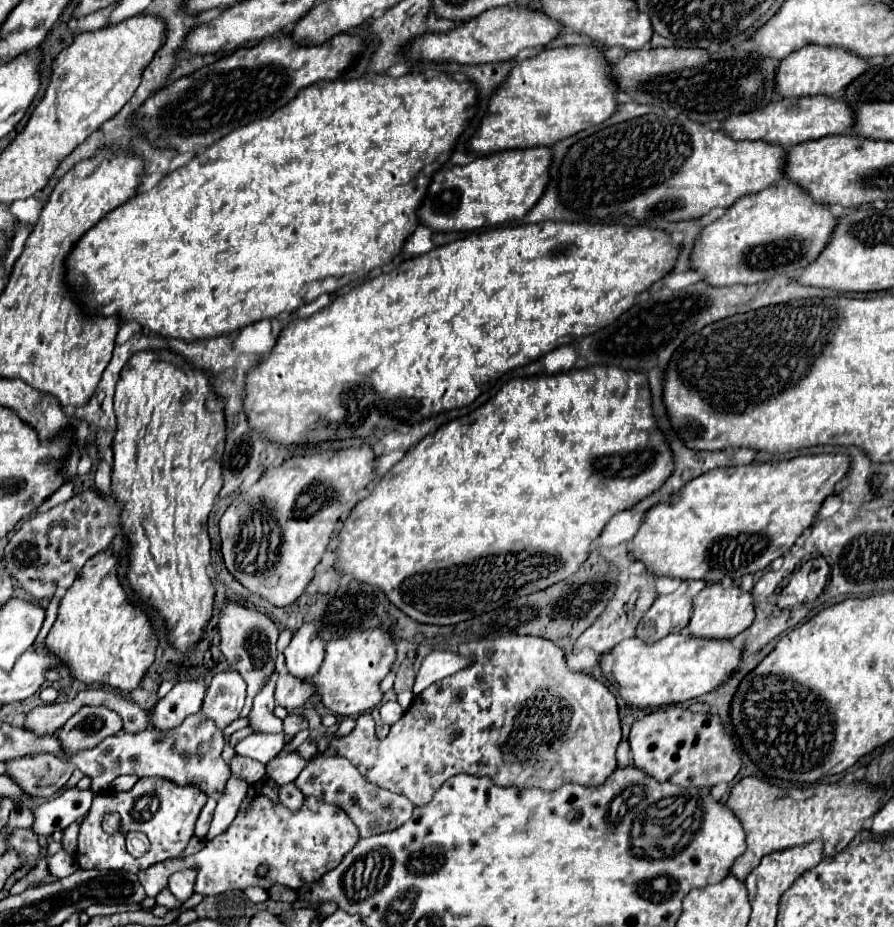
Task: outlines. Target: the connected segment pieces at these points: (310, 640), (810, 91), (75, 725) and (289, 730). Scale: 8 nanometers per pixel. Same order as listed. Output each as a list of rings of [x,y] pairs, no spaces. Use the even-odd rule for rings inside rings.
[[[306,622],[296,630],[284,650],[284,658],[286,670],[302,680],[320,670],[320,664],[324,660],[324,642],[318,636],[318,628],[314,622]]]
[[[804,46],[800,52],[792,52],[786,56],[776,72],[776,94],[798,98],[798,96],[816,96],[824,94],[830,98],[838,98],[850,82],[854,82],[868,68],[868,60],[860,58],[854,52],[846,52],[844,48],[820,48],[820,46]]]
[[[84,706],[76,712],[60,730],[60,740],[68,752],[80,752],[96,746],[96,742],[118,734],[122,730],[122,718],[106,706]]]
[[[290,712],[282,722],[284,722],[284,734],[286,734],[286,736],[294,736],[294,734],[298,734],[300,730],[308,728],[306,718],[304,718],[302,714],[298,714],[298,712]]]

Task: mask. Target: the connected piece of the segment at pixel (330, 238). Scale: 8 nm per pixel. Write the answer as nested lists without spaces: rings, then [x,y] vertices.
[[[410,72],[400,78],[376,74],[372,78],[362,76],[354,80],[320,80],[304,88],[300,96],[290,100],[272,116],[254,120],[244,128],[232,130],[228,136],[224,136],[204,152],[198,152],[194,160],[190,160],[186,166],[164,176],[160,184],[154,186],[150,192],[136,194],[126,204],[106,214],[106,218],[102,218],[92,230],[84,234],[84,238],[80,238],[80,242],[68,256],[68,282],[72,284],[88,314],[116,314],[120,316],[120,320],[138,322],[152,334],[160,334],[166,338],[182,338],[188,342],[224,336],[242,330],[252,322],[274,318],[282,312],[294,312],[300,306],[314,302],[322,294],[334,294],[352,280],[364,278],[370,270],[384,266],[402,254],[406,238],[412,236],[414,230],[420,226],[418,208],[428,192],[432,176],[450,160],[458,138],[476,114],[476,102],[478,88],[474,82],[454,80],[444,72],[436,72],[430,78],[424,72]]]

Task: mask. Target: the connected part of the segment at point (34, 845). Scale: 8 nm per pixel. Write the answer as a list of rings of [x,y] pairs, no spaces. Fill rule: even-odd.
[[[14,830],[14,834],[8,838],[8,850],[18,850],[22,862],[28,864],[38,858],[38,836],[32,830]]]

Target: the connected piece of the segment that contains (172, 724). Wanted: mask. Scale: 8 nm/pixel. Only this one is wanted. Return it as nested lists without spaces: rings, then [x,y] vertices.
[[[182,680],[178,682],[152,710],[154,728],[176,728],[190,714],[200,712],[206,694],[204,680]]]

